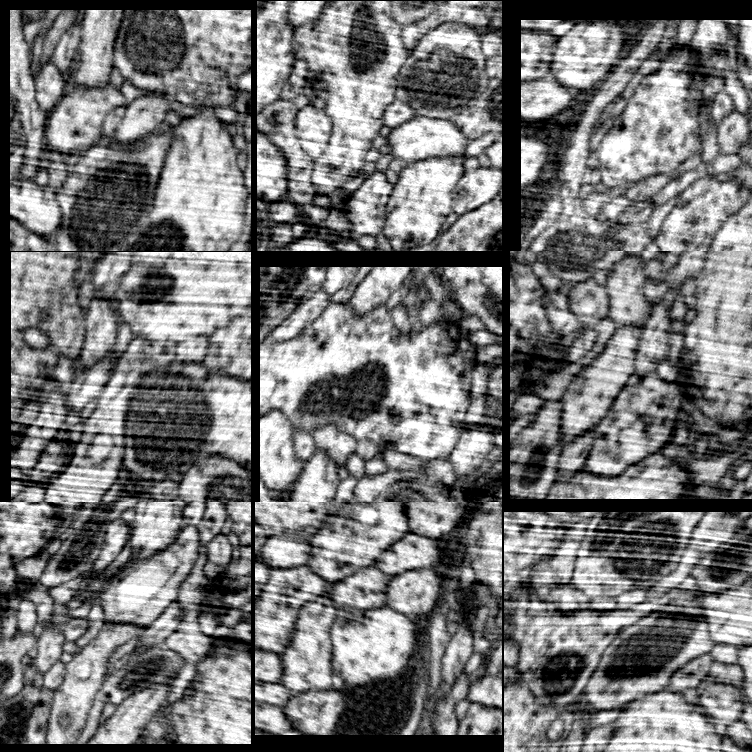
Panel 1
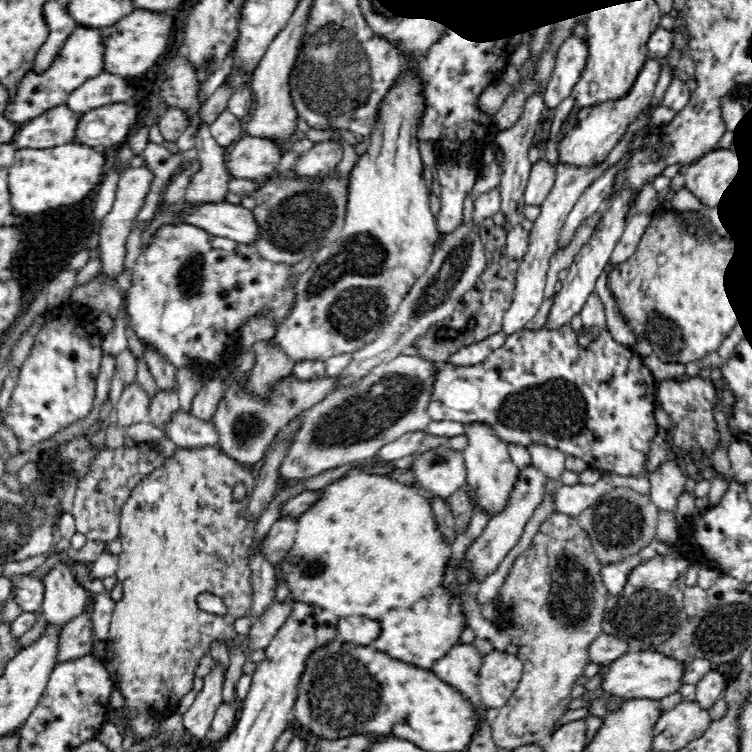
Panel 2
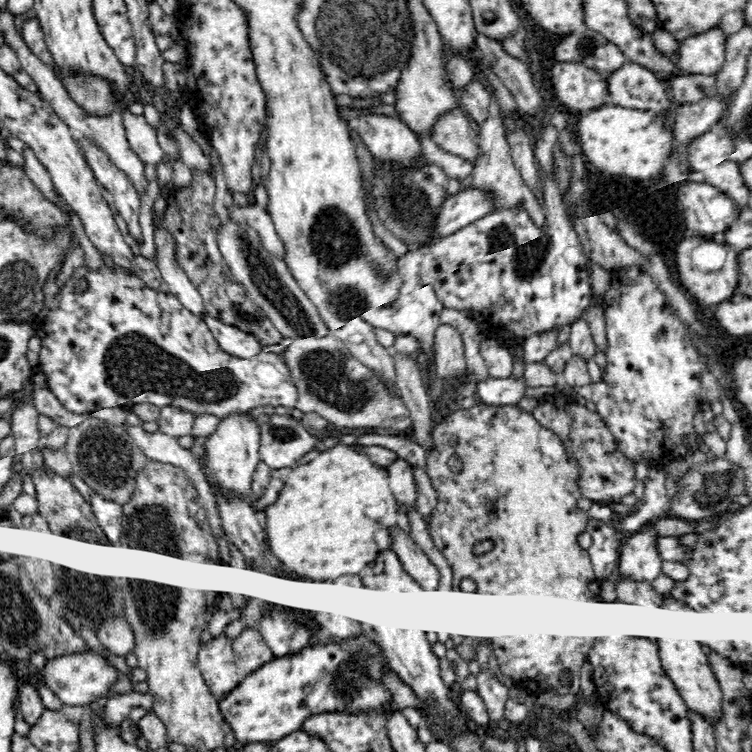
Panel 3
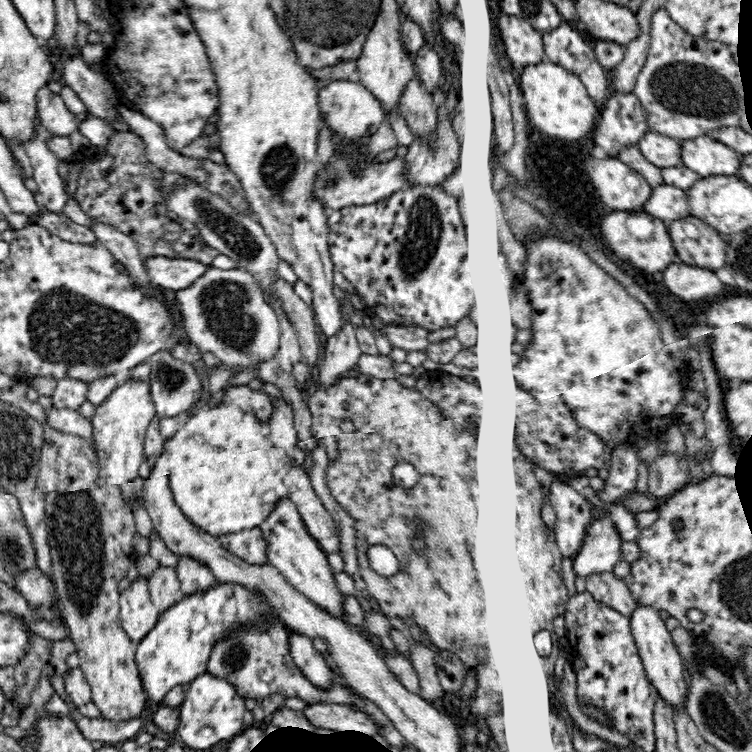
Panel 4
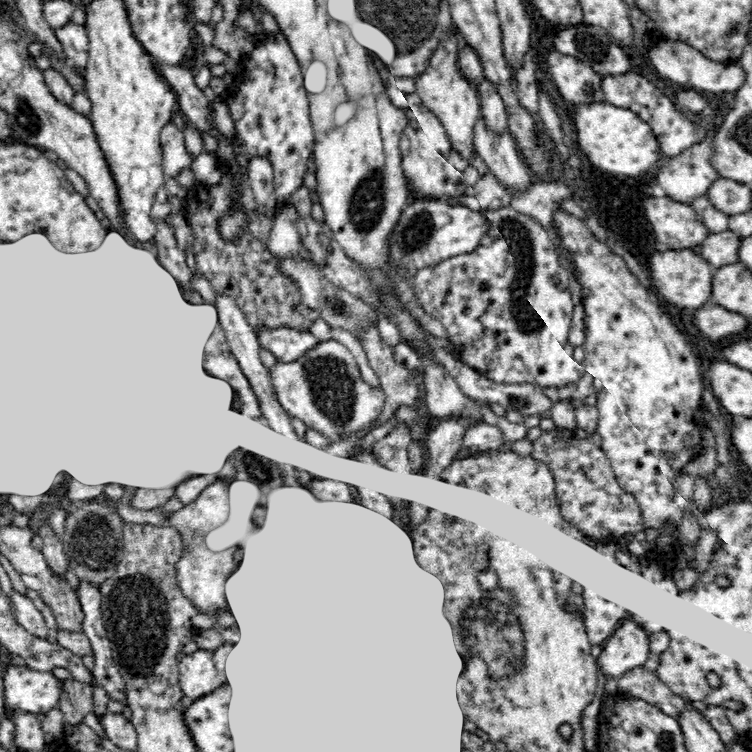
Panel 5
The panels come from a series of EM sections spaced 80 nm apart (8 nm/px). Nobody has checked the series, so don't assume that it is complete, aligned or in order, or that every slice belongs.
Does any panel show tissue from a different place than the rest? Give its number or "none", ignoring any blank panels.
none

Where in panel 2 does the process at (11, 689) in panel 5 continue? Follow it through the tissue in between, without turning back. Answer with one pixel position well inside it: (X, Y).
(642, 674)

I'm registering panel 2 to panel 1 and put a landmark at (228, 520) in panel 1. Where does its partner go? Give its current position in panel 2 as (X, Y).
(690, 56)

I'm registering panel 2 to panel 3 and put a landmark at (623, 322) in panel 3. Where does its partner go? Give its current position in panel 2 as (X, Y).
(82, 357)

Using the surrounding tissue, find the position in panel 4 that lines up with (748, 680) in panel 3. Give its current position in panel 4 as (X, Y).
(703, 645)

